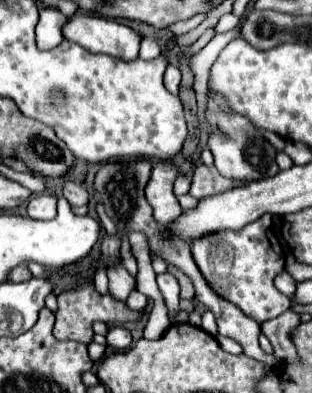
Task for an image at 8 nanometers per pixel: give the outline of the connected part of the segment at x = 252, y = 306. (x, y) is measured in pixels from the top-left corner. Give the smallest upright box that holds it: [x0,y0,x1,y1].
[192,217,292,323]

